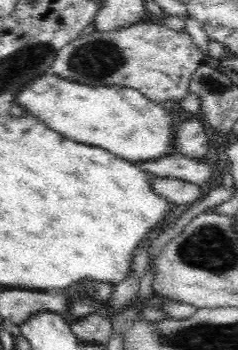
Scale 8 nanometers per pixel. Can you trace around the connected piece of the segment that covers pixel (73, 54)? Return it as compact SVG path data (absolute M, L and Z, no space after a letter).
M149 20L114 32L83 34L63 46L50 72L90 86L114 86L139 90L154 102L178 102L189 94L192 73L204 63L202 51L185 32Z

